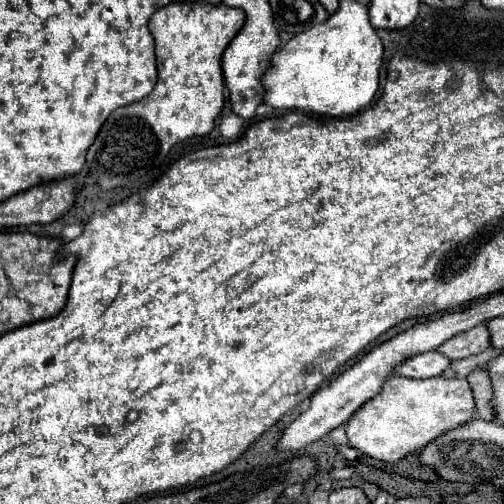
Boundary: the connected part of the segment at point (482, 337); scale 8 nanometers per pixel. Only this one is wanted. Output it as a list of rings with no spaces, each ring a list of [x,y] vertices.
[[[482,324],[472,328],[470,332],[462,332],[450,338],[446,344],[442,344],[442,348],[438,348],[438,352],[442,352],[444,356],[450,356],[452,360],[460,360],[460,358],[480,354],[486,348],[490,348],[490,332],[488,332],[488,326]]]

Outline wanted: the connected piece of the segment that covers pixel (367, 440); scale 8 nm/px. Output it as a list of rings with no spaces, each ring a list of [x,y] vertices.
[[[394,374],[386,380],[382,392],[368,400],[346,424],[346,436],[350,446],[372,458],[384,462],[400,462],[448,430],[460,428],[474,420],[474,410],[474,392],[466,380],[448,380],[442,376],[412,380]]]

